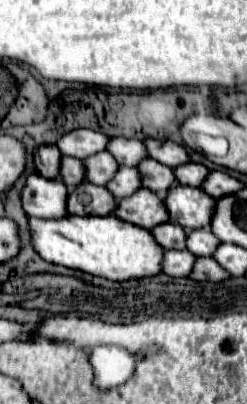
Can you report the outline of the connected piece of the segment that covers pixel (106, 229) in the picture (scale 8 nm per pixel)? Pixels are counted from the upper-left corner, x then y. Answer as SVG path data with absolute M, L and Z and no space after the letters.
M68 215L62 219L28 217L28 227L34 251L48 263L64 265L112 281L140 279L160 273L162 249L154 241L152 233L132 223L120 221L114 215L106 217Z

